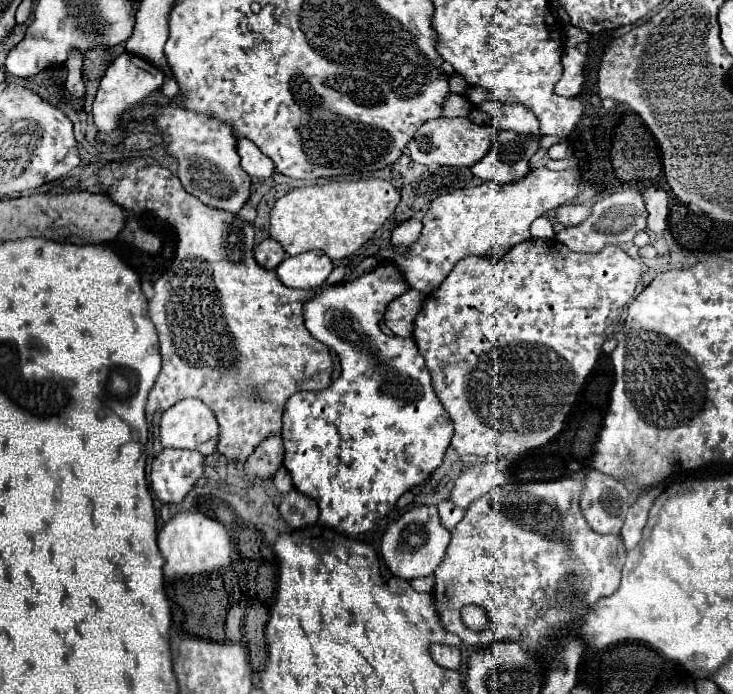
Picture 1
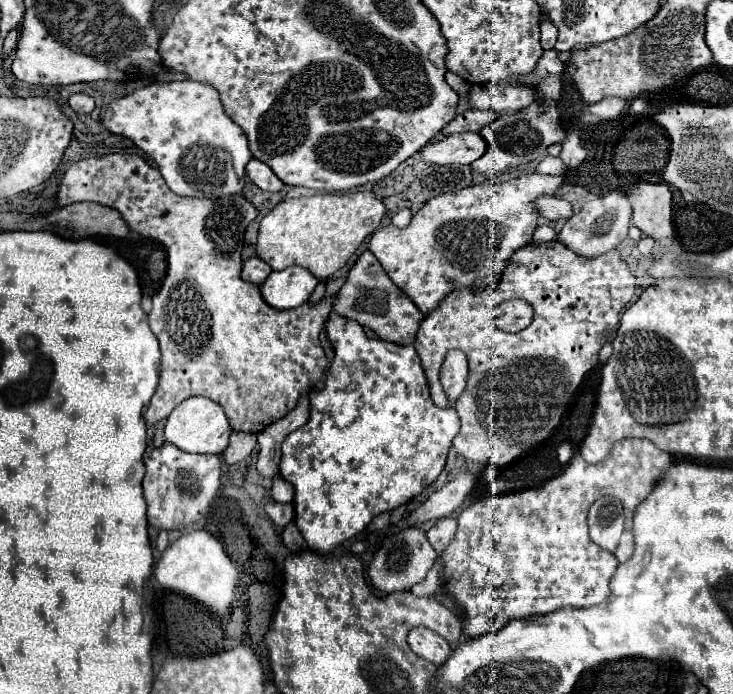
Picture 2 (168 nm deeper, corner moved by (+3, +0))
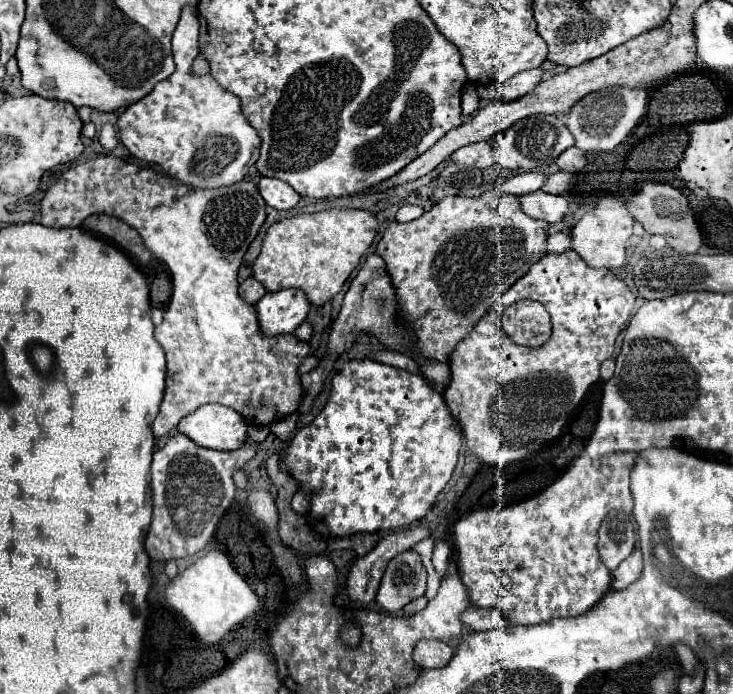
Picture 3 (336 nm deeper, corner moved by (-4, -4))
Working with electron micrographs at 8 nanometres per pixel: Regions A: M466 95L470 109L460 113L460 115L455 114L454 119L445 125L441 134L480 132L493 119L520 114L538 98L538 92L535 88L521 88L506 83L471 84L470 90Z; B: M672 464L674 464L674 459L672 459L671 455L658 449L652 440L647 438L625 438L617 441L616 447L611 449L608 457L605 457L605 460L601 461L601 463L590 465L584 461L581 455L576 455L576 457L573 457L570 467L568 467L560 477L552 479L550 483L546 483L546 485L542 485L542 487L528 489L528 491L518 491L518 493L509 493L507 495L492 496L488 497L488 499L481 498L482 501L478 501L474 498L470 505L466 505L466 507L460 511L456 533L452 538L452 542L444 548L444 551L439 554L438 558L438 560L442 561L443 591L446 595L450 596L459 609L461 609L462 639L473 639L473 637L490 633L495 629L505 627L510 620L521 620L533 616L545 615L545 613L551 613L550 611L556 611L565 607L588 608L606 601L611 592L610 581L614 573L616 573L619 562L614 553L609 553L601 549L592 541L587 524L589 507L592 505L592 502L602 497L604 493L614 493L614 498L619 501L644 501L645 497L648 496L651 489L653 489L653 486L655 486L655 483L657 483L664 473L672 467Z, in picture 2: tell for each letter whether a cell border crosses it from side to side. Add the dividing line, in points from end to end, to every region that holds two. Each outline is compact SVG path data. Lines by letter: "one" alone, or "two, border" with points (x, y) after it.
A: two, border (470, 109), (488, 109), (494, 111), (499, 116)
B: one

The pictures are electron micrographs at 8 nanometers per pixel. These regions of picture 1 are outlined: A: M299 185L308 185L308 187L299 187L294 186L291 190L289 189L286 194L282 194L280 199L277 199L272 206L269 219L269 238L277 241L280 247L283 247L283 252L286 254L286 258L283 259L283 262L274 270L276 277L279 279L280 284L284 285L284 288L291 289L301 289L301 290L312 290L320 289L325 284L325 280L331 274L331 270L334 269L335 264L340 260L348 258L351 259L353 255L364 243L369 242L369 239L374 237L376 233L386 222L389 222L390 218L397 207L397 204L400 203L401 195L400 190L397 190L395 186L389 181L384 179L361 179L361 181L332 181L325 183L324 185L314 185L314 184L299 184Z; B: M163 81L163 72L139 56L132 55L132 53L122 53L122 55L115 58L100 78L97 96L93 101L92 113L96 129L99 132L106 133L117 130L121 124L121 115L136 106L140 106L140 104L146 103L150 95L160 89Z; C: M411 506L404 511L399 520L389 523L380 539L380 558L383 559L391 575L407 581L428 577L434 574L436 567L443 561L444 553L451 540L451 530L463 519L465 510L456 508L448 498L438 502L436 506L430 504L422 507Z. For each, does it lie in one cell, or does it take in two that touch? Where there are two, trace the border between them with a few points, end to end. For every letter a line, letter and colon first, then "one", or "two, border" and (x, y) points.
A: two, border (286, 256), (297, 255), (300, 252), (306, 251), (321, 251), (335, 263)
B: one
C: two, border (437, 505), (439, 522), (449, 532)

